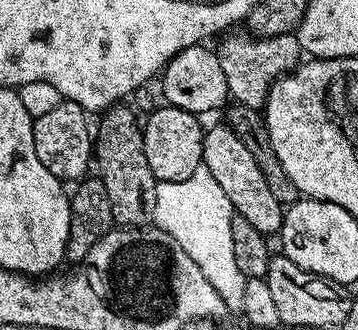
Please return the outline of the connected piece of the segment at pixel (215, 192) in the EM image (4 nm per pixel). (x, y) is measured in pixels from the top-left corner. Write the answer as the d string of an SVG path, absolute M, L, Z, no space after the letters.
M207 169L196 170L194 174L187 176L187 180L157 184L154 223L163 232L179 240L187 256L191 256L191 260L199 264L203 276L211 280L226 307L230 311L240 312L247 279L243 272L239 272L239 264L235 264L234 217L235 211L231 200L227 200L227 192L219 188L219 180L215 180L215 176L211 176Z

